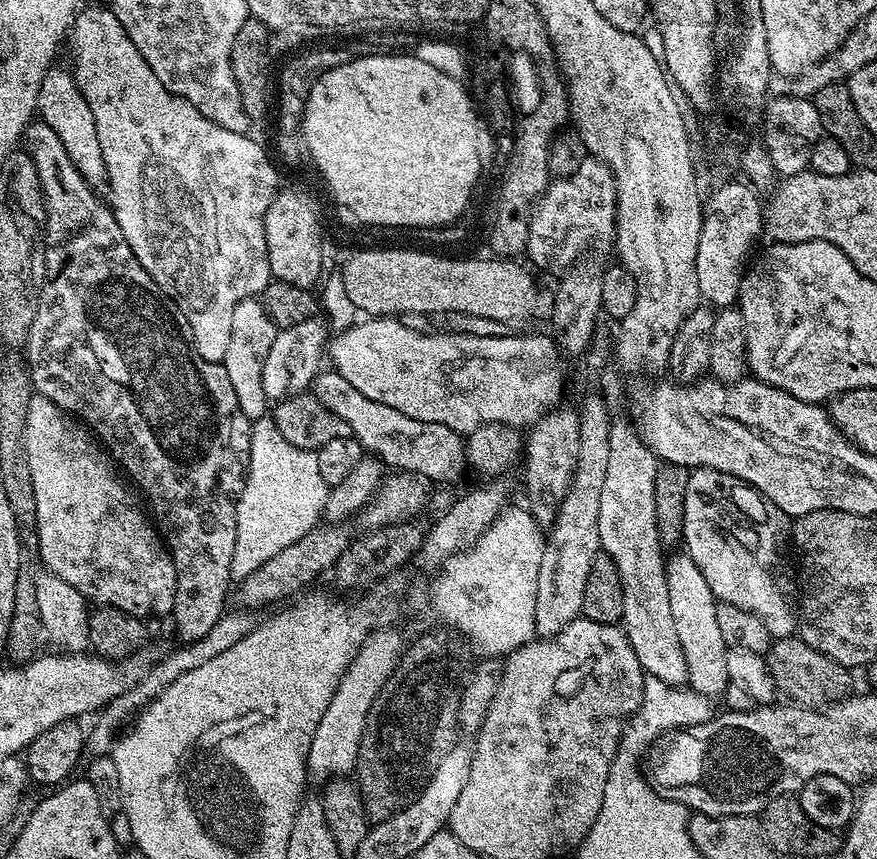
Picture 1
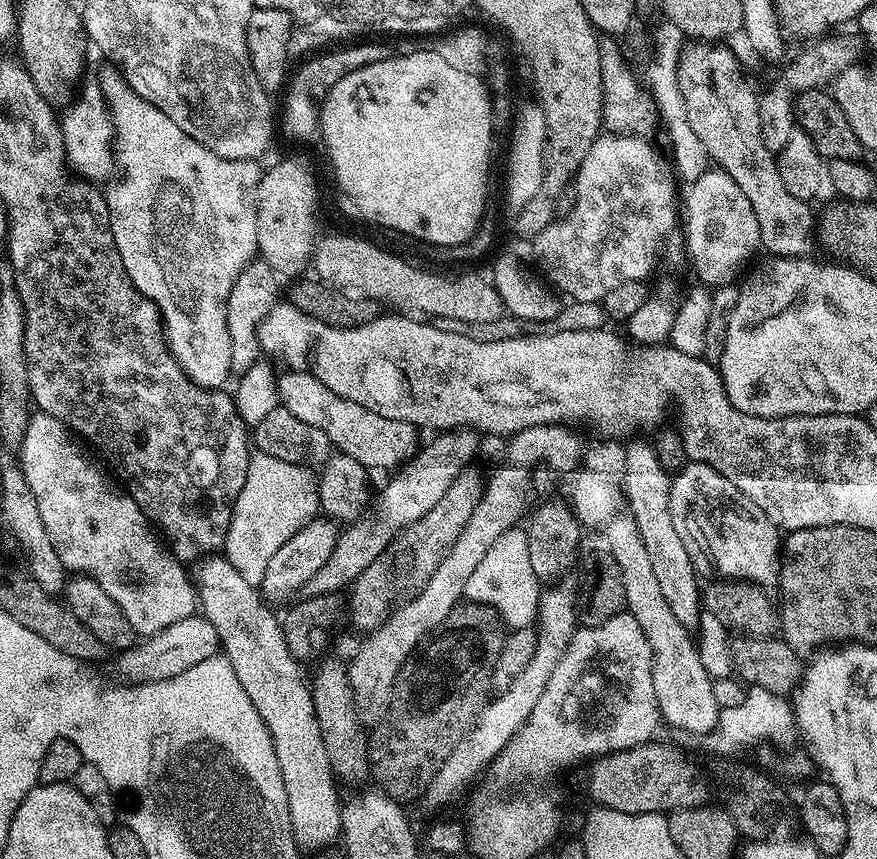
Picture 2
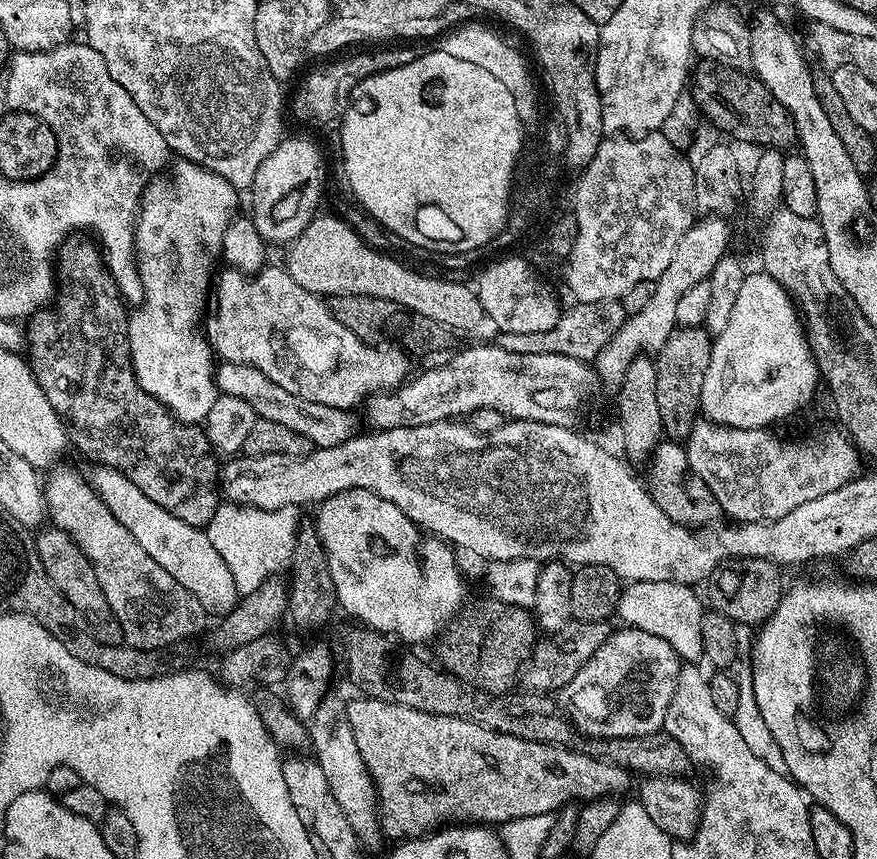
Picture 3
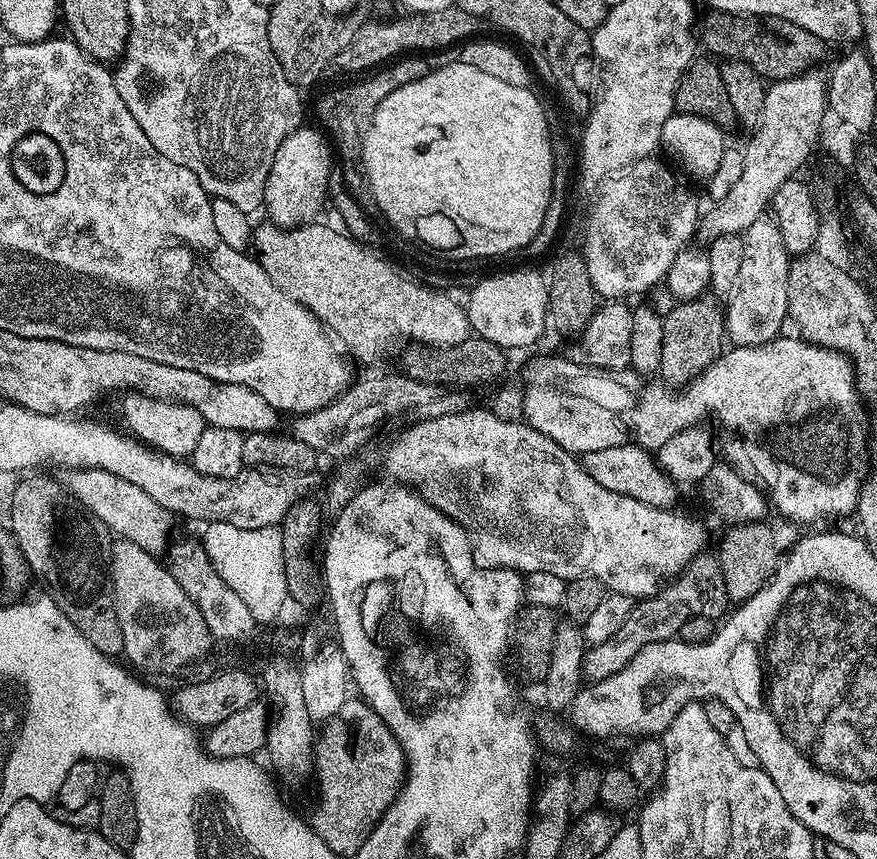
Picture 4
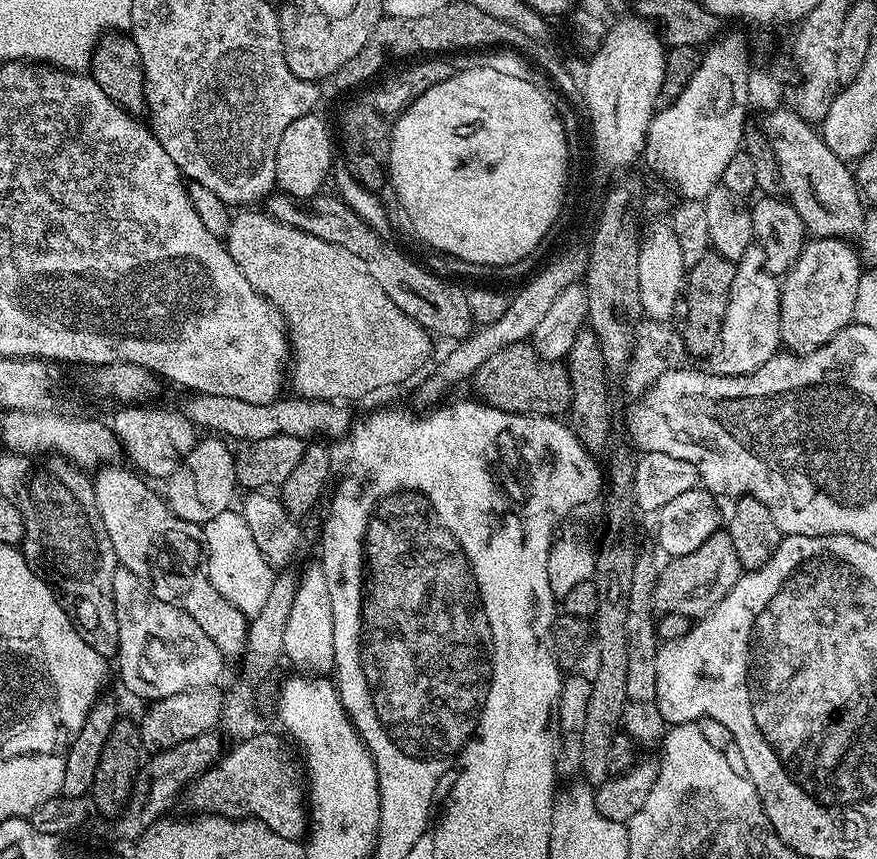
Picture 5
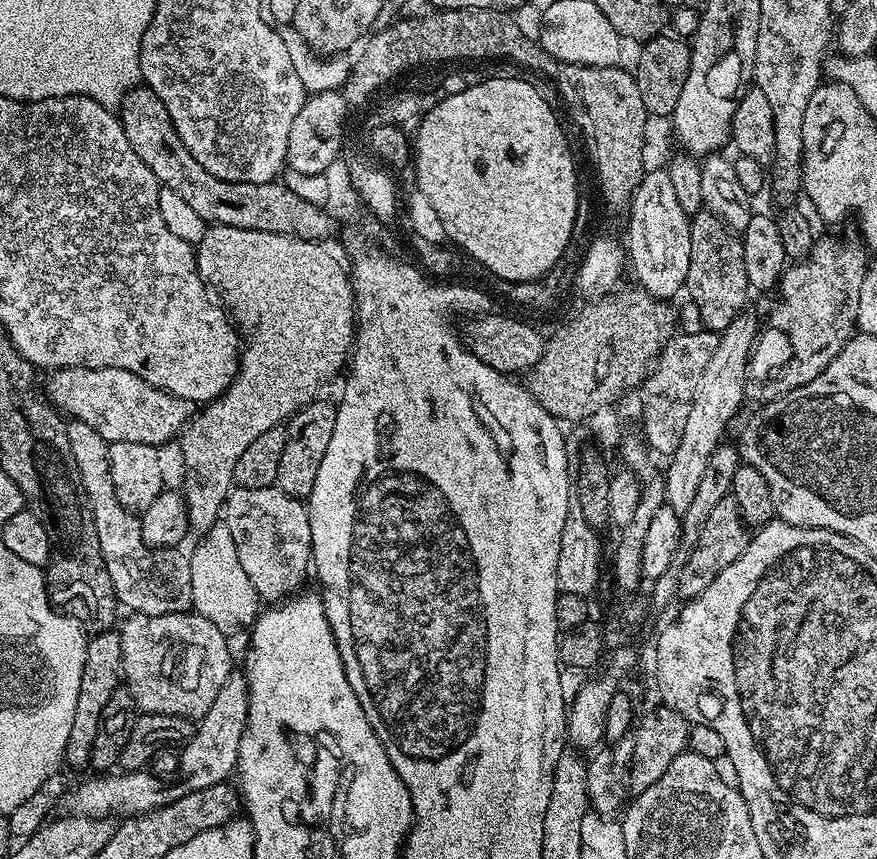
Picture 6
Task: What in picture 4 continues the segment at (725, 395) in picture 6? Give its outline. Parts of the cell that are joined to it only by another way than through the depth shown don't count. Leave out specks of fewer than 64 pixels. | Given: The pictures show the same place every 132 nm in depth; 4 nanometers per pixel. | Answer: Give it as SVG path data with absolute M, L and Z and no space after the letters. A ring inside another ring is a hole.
M763 216L741 233L742 263L736 293L725 309L725 333L735 347L768 344L782 331L788 318L790 254L782 242L776 221Z

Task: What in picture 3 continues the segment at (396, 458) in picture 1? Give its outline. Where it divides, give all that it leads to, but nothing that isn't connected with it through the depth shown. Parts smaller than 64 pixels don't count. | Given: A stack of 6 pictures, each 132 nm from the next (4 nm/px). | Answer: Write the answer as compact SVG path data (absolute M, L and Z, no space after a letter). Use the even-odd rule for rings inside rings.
M224 362L215 369L215 374L216 387L223 395L247 401L259 419L279 422L282 426L290 426L290 430L298 430L298 434L306 434L316 448L338 446L357 435L356 420L349 409L322 406L322 402L310 402L299 394L290 394L290 390L282 390L278 382L272 382L254 366Z

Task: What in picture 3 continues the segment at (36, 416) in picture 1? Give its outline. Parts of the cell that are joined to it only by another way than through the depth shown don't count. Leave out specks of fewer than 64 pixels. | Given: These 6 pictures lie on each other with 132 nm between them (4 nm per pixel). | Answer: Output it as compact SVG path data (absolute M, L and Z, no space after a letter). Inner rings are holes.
M58 468L47 473L44 484L47 515L94 566L98 586L102 586L102 594L106 594L106 602L110 602L110 610L114 610L122 626L124 643L142 650L171 648L179 645L179 640L188 640L200 631L203 633L209 627L210 614L202 602L198 602L182 582L166 574L166 570L138 546L134 534L118 522L85 477L83 480L72 468Z

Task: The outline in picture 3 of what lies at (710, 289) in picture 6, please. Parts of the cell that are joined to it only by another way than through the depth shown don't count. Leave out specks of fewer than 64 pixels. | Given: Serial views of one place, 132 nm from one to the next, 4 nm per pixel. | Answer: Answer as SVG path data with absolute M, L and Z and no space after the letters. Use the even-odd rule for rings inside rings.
M676 327L666 338L666 346L655 353L656 385L658 386L658 411L662 413L664 436L677 442L687 441L701 415L700 395L706 366L710 366L713 337L699 328Z

